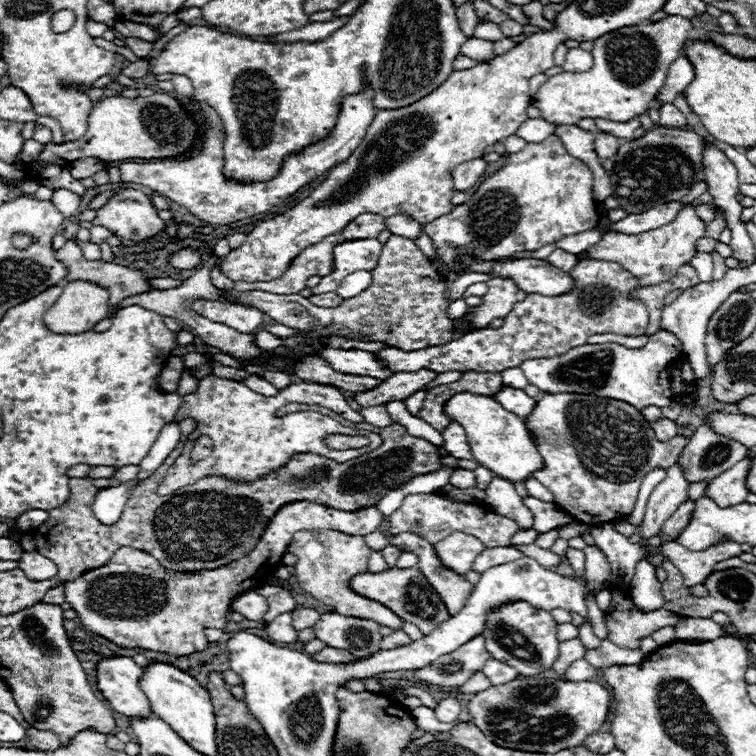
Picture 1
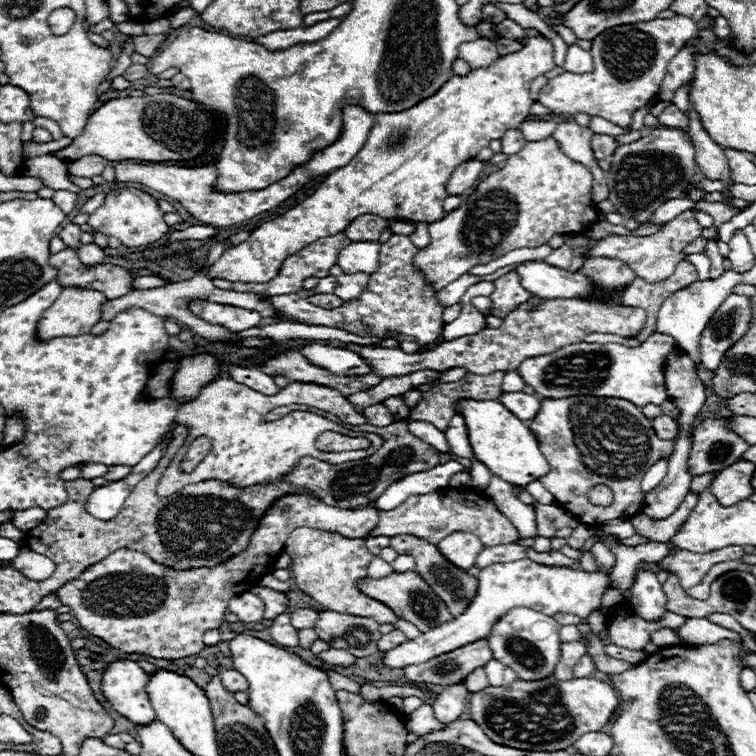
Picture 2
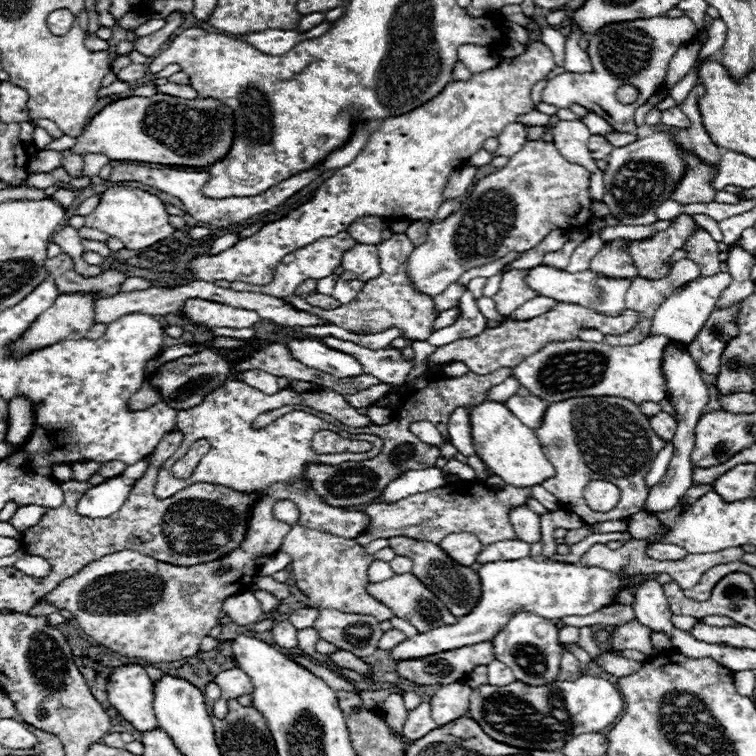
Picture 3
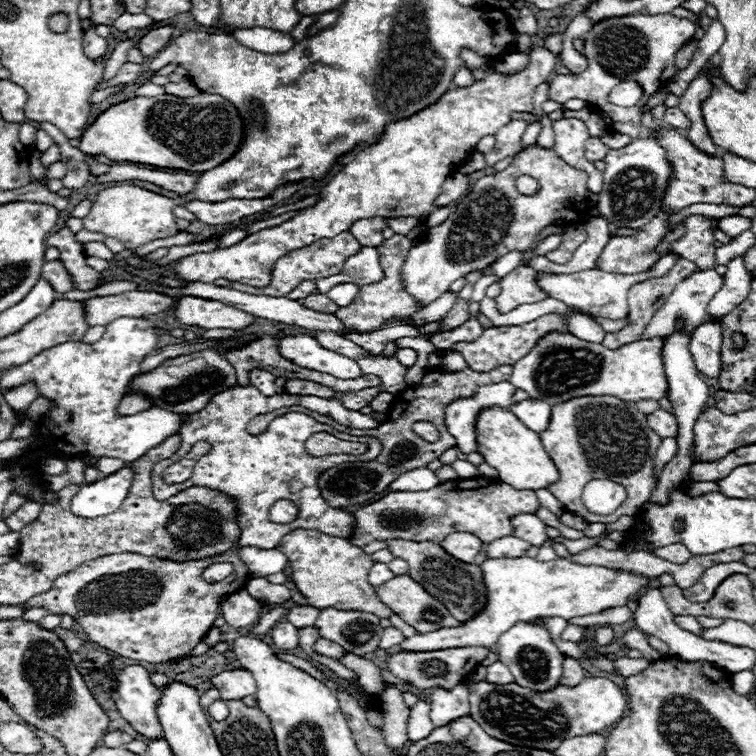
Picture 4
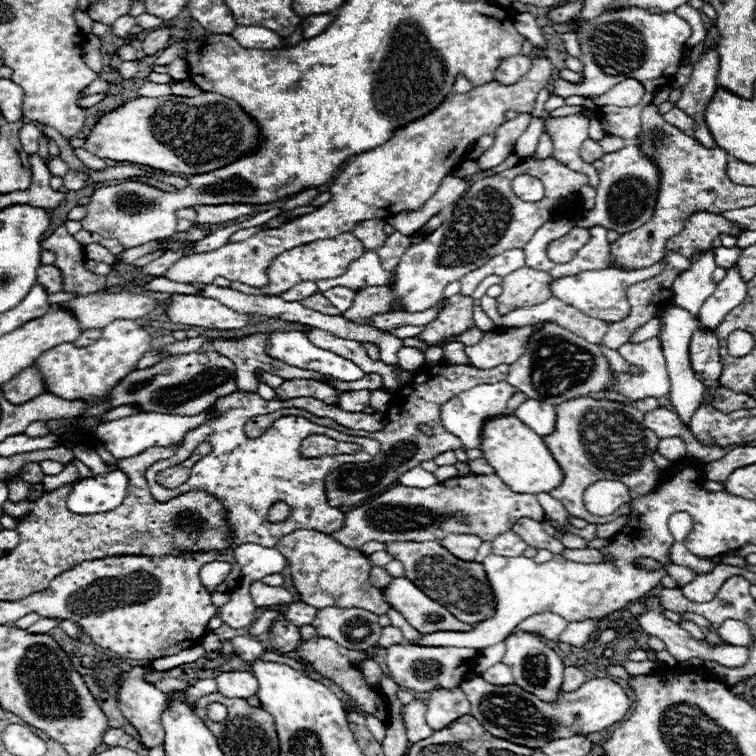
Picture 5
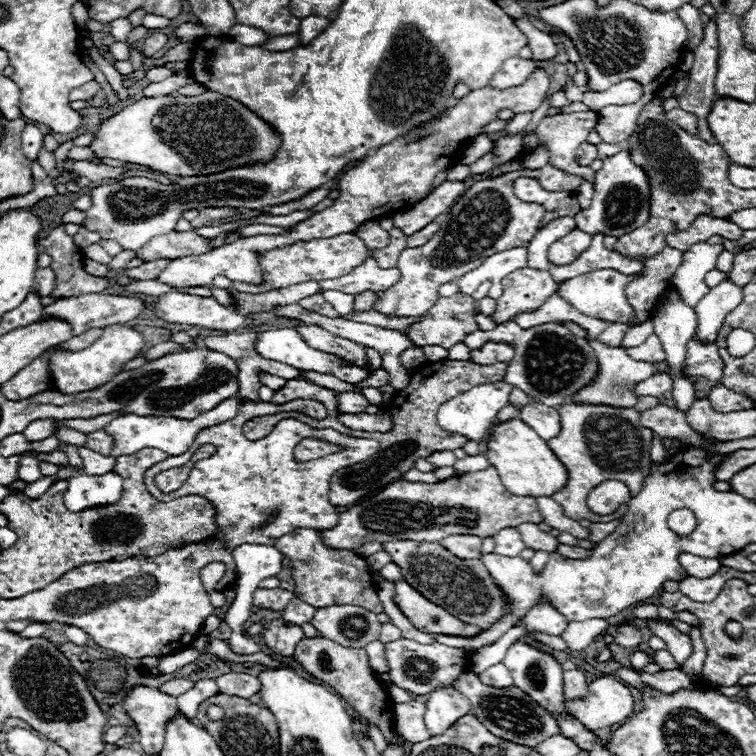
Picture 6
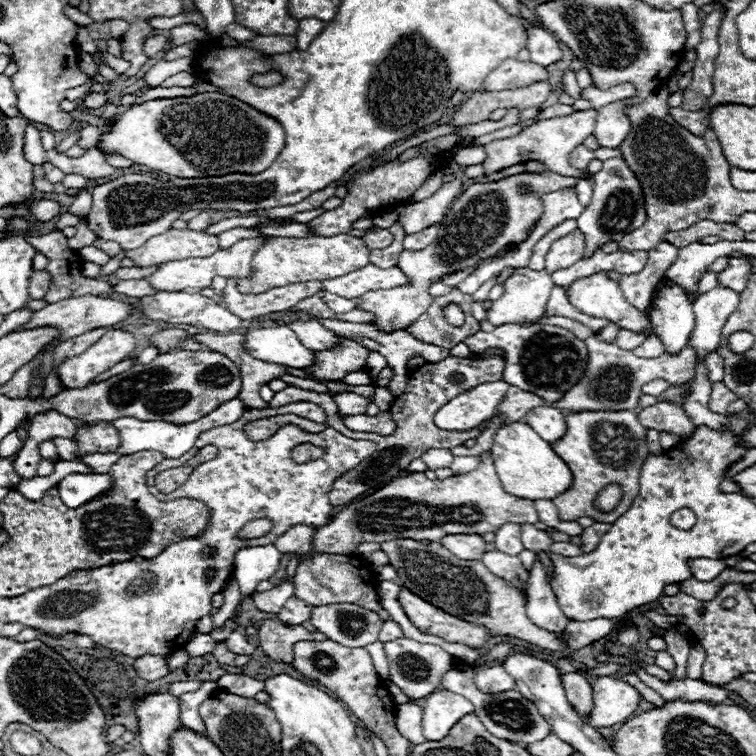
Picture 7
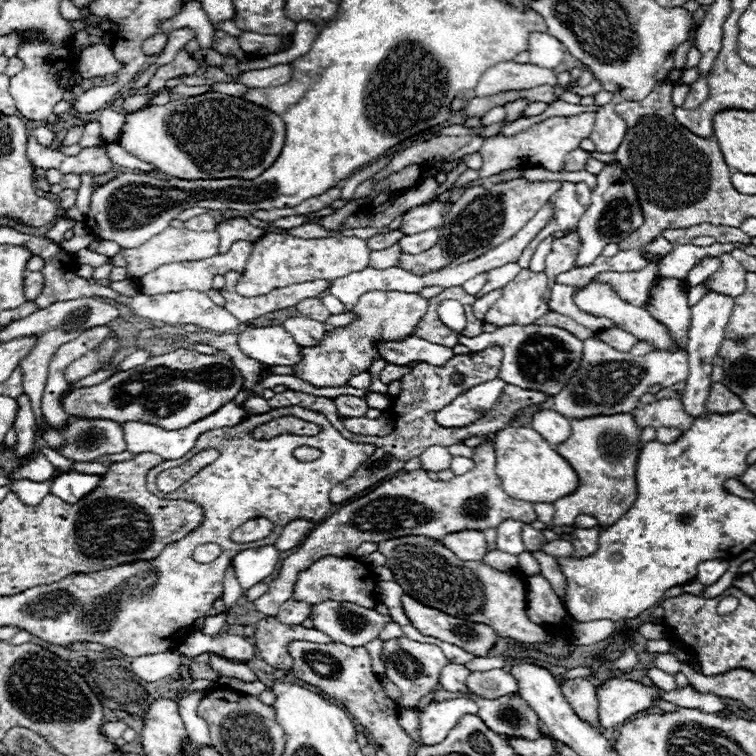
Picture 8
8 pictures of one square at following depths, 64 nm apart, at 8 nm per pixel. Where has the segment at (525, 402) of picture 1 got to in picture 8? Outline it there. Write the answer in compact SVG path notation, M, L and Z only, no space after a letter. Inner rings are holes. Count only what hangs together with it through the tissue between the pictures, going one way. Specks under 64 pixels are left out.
M540 410L530 418L530 426L544 436L552 446L564 442L570 436L570 422L566 416L554 410Z

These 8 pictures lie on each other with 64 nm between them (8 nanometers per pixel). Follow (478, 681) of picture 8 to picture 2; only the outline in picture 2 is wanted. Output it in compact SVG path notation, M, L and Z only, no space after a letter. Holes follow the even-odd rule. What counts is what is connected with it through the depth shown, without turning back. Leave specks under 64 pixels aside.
M490 660L486 666L484 666L484 672L490 680L490 686L506 686L510 682L514 682L518 676L512 668L508 668L506 664L500 664L498 660Z

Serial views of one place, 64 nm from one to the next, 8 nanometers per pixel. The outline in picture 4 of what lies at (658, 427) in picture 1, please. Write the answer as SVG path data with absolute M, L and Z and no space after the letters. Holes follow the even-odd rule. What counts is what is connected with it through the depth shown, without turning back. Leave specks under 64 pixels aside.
M656 410L656 412L648 414L648 426L660 438L676 438L678 436L678 422L676 422L674 414L670 414L670 412Z

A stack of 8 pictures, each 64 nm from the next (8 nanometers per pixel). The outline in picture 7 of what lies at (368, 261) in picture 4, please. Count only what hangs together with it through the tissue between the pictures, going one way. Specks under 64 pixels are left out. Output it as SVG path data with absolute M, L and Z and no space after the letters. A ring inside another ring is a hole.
M366 264L360 270L354 270L346 276L334 278L334 280L324 280L322 286L326 292L334 292L344 298L360 298L362 294L370 290L388 290L406 284L404 272L400 272L398 266L394 268L378 268L374 264Z

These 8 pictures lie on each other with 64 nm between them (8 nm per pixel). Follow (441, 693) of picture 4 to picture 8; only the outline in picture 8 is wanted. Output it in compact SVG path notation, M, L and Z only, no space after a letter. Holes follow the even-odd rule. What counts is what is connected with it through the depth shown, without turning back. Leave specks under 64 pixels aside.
M452 698L442 702L430 702L420 716L420 736L422 744L438 744L448 736L448 730L452 730L454 724L464 714L476 714L478 708L468 698Z

